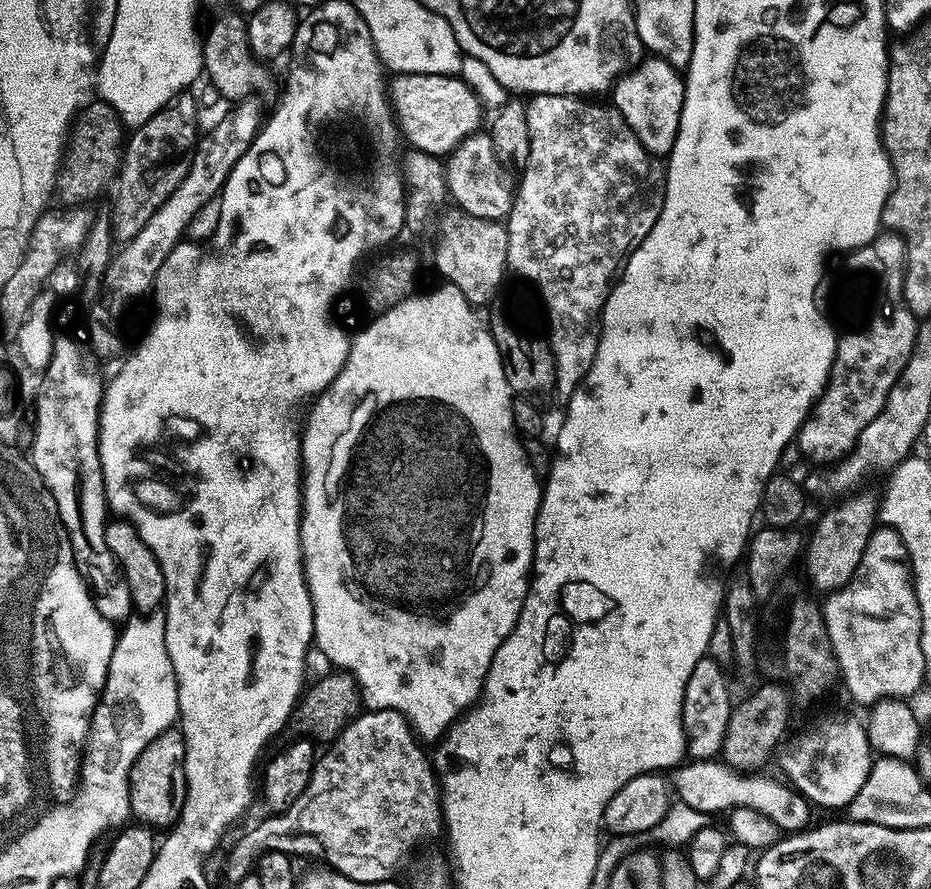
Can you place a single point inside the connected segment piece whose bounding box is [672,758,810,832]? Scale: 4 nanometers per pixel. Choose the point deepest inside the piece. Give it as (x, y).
(709, 786)

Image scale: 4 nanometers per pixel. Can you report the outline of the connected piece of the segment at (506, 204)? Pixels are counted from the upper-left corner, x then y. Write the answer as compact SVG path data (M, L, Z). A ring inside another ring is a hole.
M479 132L468 136L449 153L445 163L449 197L467 216L489 222L503 221L512 209L516 189L514 176L507 170L510 171L496 155L489 133Z

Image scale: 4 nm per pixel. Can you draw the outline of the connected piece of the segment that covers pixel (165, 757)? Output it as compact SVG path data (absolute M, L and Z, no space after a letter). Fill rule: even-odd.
M169 730L158 734L144 747L142 754L132 763L128 775L131 815L145 826L171 826L180 817L184 805L186 774L184 773L184 736L178 730Z

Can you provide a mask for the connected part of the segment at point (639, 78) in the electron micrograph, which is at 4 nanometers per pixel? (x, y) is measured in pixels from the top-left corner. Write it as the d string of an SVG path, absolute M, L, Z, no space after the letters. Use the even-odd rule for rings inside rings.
M647 59L640 65L637 63L629 67L613 83L610 89L610 104L620 111L622 118L630 126L630 130L634 130L638 142L642 142L644 149L657 158L664 158L671 152L678 138L678 126L684 105L685 77L665 60Z

